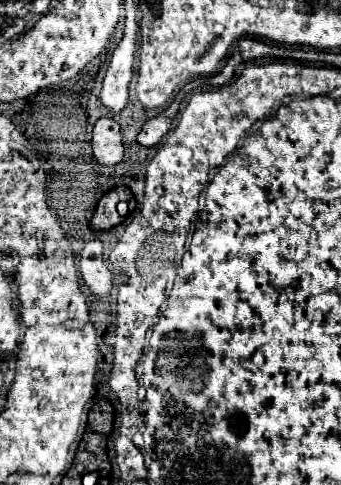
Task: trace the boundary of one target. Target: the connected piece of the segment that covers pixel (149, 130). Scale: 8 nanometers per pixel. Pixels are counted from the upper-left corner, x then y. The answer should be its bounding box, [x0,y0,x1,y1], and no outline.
[136,112,172,148]

